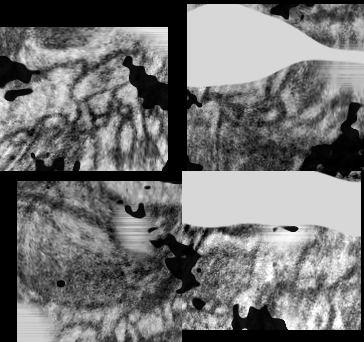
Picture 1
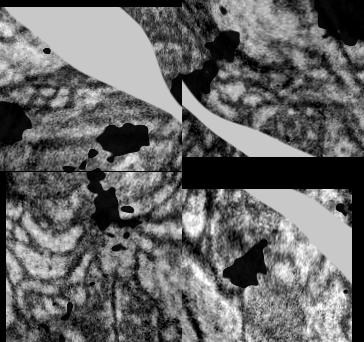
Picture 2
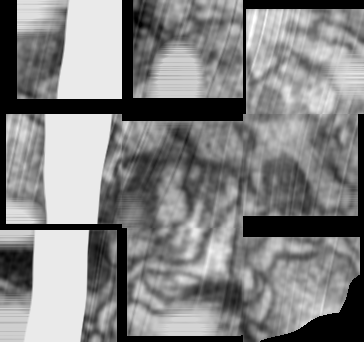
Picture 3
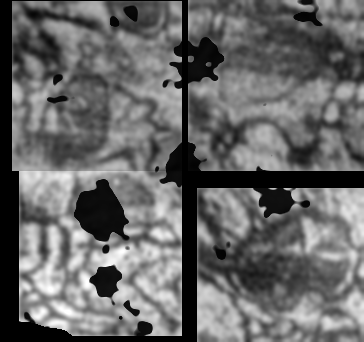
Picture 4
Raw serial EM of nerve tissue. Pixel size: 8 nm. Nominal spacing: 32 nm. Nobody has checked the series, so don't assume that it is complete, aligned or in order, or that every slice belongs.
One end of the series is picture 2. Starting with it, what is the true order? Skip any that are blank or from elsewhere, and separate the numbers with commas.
2, 1, 4, 3

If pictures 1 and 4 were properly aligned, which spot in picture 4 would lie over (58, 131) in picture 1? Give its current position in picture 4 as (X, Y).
(80, 91)

